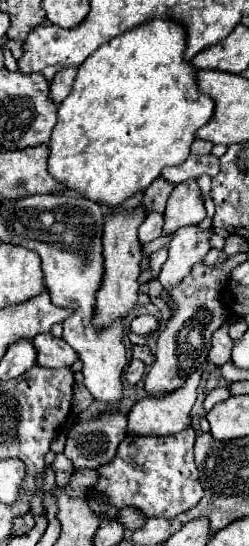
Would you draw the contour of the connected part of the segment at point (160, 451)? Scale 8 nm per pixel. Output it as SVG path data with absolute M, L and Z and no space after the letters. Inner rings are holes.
M187 428L175 436L131 436L119 444L119 452L111 464L99 468L99 482L95 486L113 506L135 506L147 518L175 518L193 508L203 498L199 474L193 462L195 430Z

